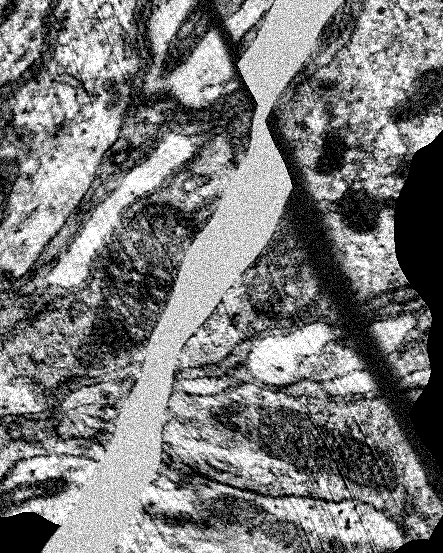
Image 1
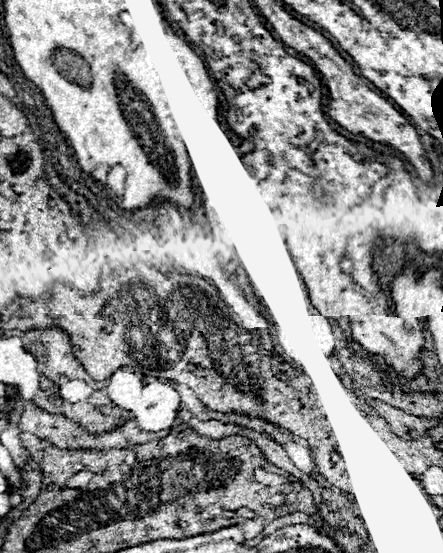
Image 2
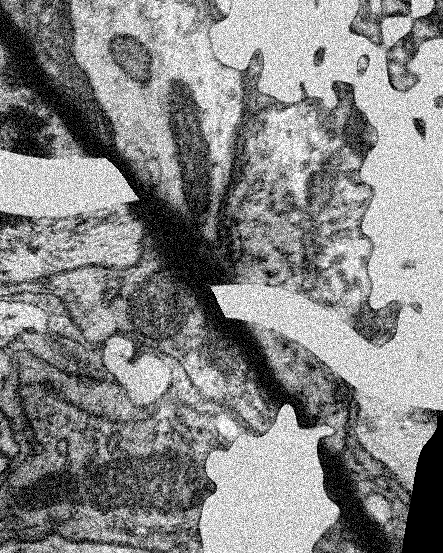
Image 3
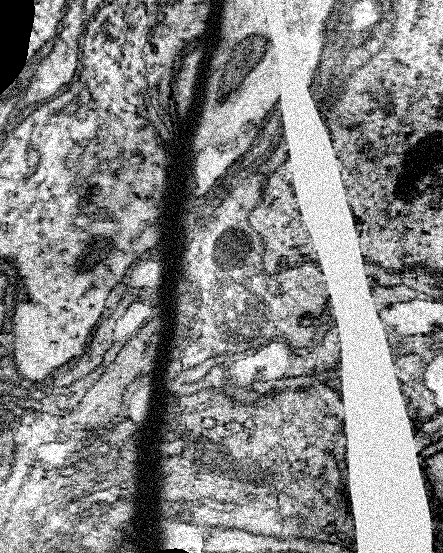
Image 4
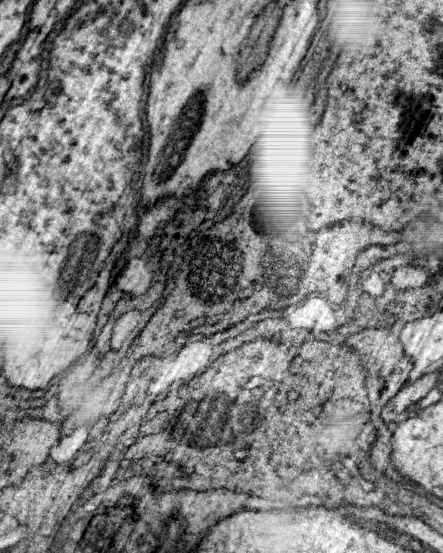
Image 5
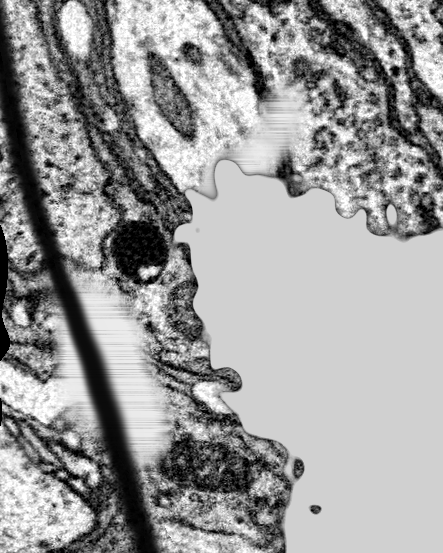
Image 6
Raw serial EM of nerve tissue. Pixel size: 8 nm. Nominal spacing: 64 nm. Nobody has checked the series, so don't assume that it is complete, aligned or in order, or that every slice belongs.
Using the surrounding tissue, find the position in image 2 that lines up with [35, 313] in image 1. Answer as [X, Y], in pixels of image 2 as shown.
[345, 375]

